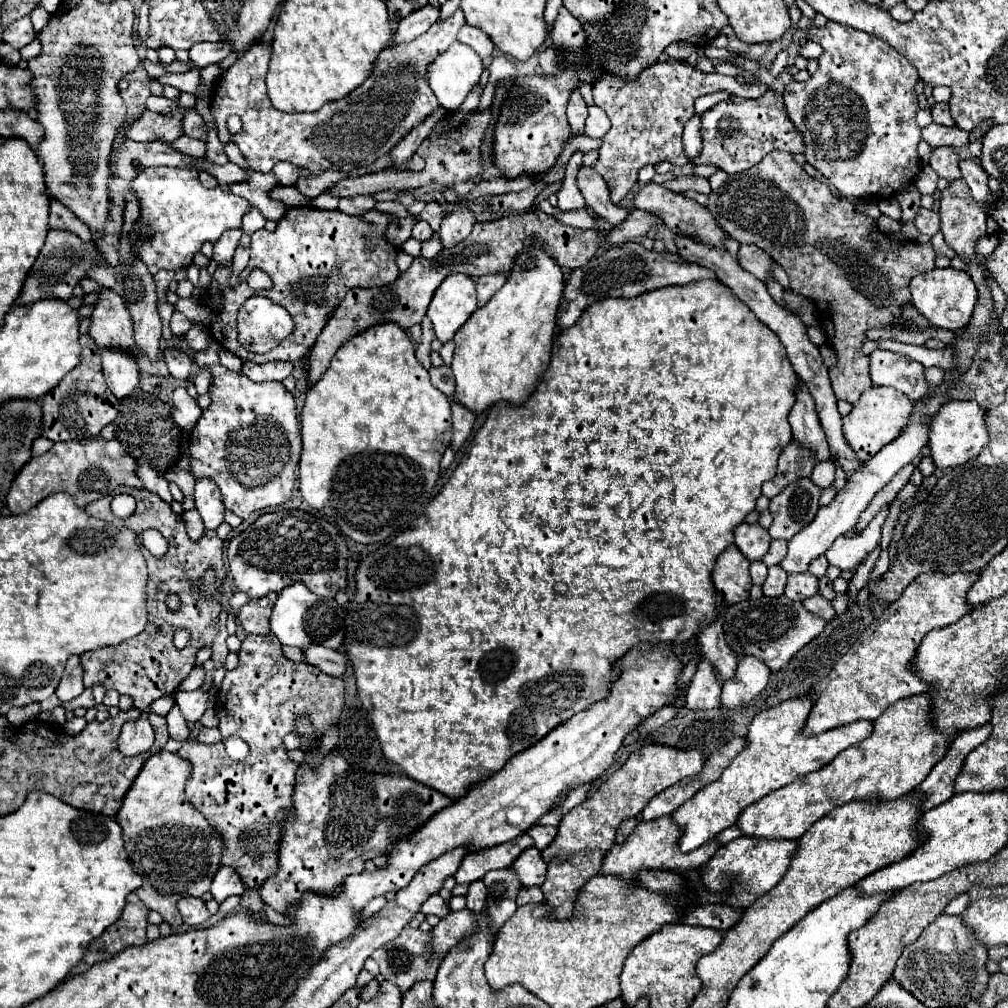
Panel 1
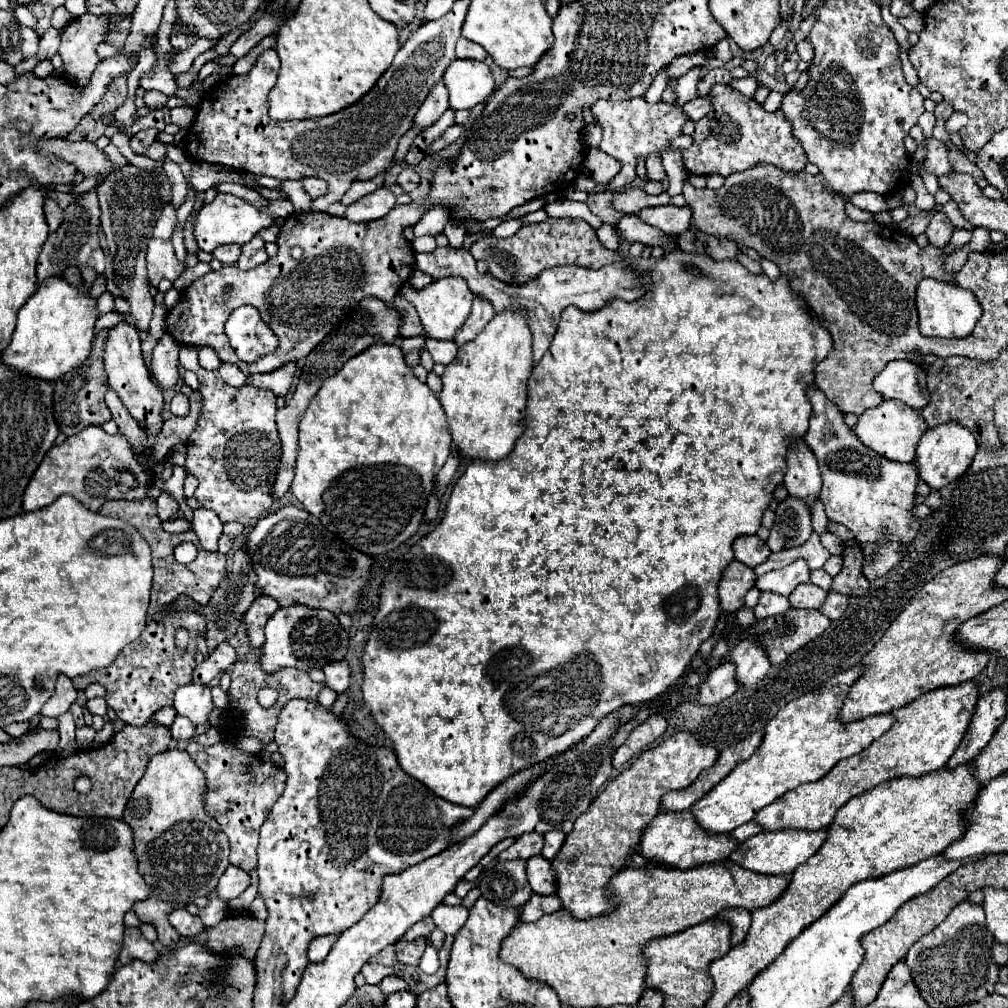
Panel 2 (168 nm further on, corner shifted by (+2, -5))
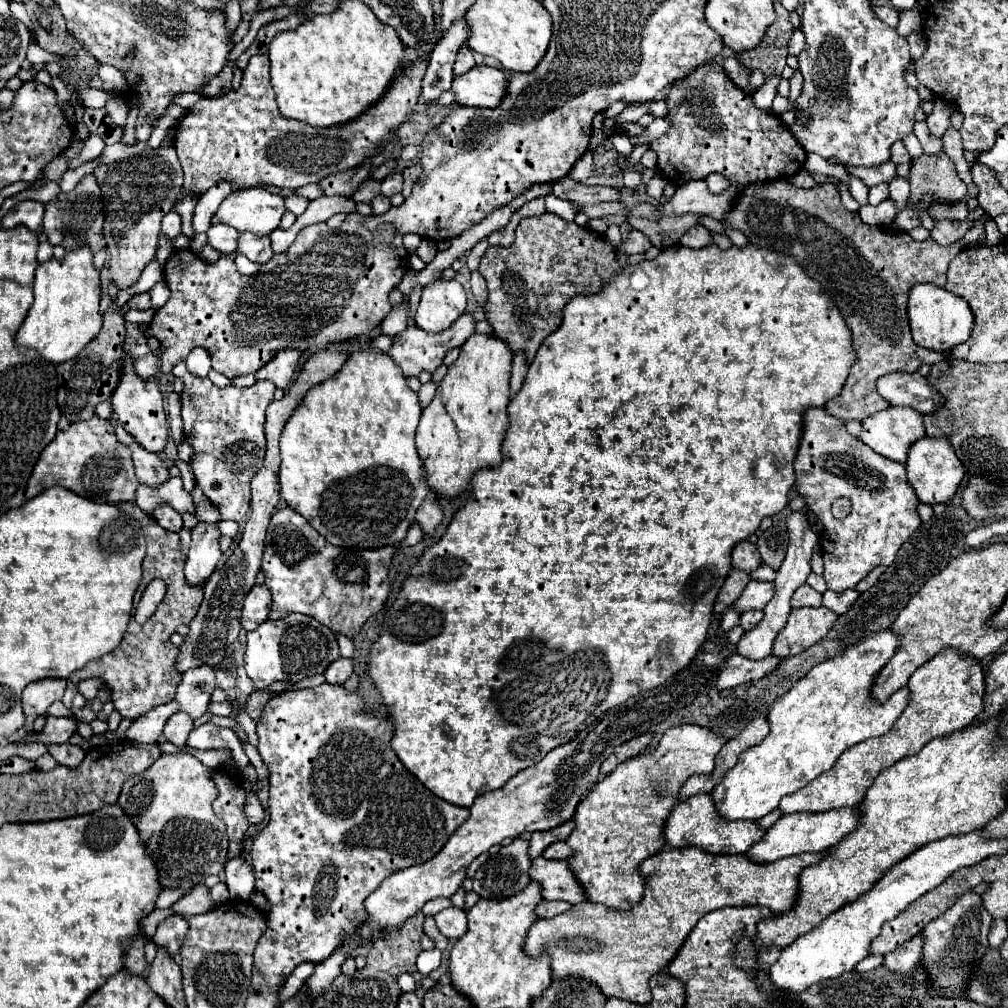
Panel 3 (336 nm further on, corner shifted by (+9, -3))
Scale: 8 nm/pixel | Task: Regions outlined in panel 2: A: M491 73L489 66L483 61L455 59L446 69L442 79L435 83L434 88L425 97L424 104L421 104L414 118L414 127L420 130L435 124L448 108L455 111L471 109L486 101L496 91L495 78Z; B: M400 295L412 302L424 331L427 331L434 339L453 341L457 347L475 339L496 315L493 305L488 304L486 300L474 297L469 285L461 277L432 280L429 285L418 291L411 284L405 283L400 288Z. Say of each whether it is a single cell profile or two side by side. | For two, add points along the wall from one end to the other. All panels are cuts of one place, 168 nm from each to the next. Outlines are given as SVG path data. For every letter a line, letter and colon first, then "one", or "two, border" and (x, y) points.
A: two, border (443, 79), (448, 93), (450, 107)
B: two, border (474, 297), (467, 318), (452, 340)

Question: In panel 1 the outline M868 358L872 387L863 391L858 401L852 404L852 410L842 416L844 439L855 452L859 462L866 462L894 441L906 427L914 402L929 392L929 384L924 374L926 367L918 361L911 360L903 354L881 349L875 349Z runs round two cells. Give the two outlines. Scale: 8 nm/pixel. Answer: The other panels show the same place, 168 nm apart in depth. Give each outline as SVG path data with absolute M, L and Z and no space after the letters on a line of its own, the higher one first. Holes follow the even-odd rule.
M875 349L871 355L869 376L872 386L887 386L897 389L915 402L929 392L925 380L924 365L903 354Z
M872 386L863 391L858 401L852 404L852 410L842 416L842 432L847 445L855 452L859 462L874 457L883 447L895 440L910 419L914 402L897 389L887 386Z

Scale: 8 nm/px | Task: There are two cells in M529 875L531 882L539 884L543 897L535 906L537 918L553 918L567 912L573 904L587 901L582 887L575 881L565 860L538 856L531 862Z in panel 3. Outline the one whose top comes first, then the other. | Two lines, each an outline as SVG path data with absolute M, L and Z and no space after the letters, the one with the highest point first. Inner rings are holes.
M538 856L531 862L529 875L531 882L539 884L543 899L570 902L572 905L587 901L565 860Z
M543 899L535 906L536 917L540 919L553 918L557 914L567 912L573 905L570 902Z

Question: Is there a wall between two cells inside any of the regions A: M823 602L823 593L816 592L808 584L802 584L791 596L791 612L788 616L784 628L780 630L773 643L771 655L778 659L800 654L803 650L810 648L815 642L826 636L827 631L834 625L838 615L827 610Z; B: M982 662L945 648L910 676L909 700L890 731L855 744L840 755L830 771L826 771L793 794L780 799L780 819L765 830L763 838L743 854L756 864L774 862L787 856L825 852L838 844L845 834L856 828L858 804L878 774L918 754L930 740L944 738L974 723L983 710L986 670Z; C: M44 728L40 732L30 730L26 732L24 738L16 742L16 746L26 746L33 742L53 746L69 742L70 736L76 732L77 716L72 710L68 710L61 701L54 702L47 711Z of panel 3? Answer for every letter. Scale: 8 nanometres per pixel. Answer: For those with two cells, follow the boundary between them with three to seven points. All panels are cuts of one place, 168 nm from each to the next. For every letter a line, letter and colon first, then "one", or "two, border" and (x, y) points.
A: two, border (822, 605), (815, 607), (793, 607), (791, 609)
B: two, border (857, 807), (849, 806), (815, 813), (795, 812), (782, 815)
C: two, border (47, 715), (51, 714), (75, 719)

